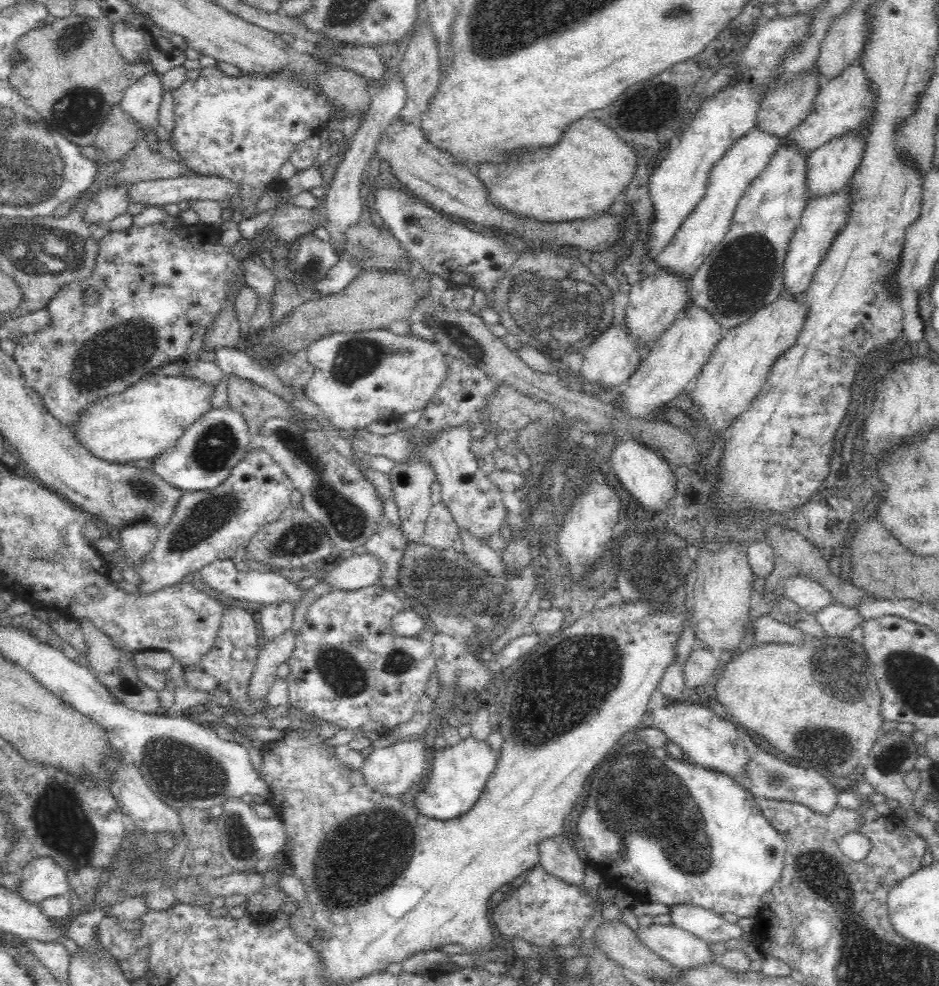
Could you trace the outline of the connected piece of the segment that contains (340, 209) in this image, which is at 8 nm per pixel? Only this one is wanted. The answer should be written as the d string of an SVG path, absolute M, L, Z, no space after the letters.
M399 74L390 80L386 86L379 85L377 95L371 98L370 107L365 113L362 124L357 128L351 143L349 144L344 159L337 166L336 173L331 182L330 188L327 190L325 198L326 203L326 224L323 227L330 235L330 246L332 255L336 258L343 258L344 243L346 238L346 230L355 224L362 214L362 200L360 197L360 177L363 176L364 168L374 159L375 144L383 136L385 130L390 126L392 120L396 119L398 112L404 102L406 102L406 88Z

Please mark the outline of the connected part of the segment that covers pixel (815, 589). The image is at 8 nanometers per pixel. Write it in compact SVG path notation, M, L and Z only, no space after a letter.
M790 576L781 584L785 587L784 596L810 615L815 616L816 612L828 604L836 603L828 589L808 576Z

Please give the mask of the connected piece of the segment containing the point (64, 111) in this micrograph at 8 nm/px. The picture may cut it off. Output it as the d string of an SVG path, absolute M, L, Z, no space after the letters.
M72 12L64 18L56 18L52 24L28 32L16 41L14 49L18 51L21 60L13 61L9 82L24 103L38 111L52 130L56 130L70 142L79 147L94 144L97 132L106 120L112 104L119 104L124 92L132 84L125 74L128 64L113 44L109 22Z

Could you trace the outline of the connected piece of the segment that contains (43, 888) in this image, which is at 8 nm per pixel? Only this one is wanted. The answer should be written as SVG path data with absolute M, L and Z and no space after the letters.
M49 856L30 860L19 871L22 871L22 881L15 891L27 902L39 903L68 892L68 879L63 868L57 866Z

